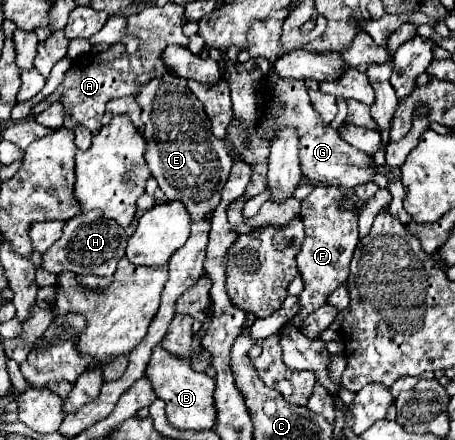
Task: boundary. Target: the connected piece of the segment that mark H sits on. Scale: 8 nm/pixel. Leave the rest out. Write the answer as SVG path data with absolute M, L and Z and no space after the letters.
M99 210L81 212L65 222L63 236L51 250L47 250L41 266L53 274L75 272L75 274L95 274L101 278L111 278L117 268L117 262L125 256L125 246L127 246L127 236L117 232L119 226L113 220L105 222Z

